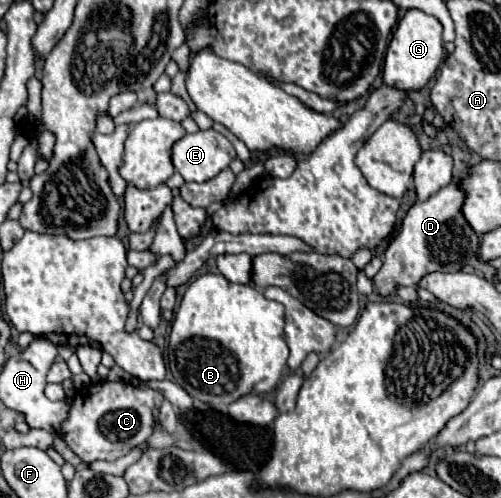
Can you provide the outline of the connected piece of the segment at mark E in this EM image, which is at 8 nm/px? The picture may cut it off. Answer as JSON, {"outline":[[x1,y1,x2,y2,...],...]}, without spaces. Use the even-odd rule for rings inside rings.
{"outline":[[213,128,185,134,173,146,173,166,185,182,207,182,225,170,233,158,233,144]]}

